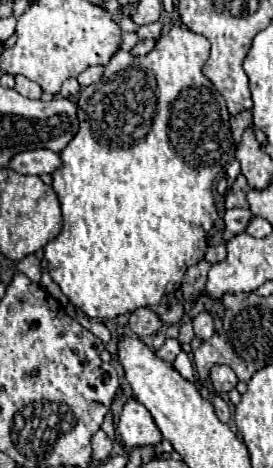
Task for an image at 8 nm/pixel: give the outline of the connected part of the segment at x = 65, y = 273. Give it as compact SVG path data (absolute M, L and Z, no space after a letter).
M172 27L166 35L162 35L156 41L156 47L146 57L134 57L126 51L118 51L106 65L102 79L90 87L84 87L80 93L80 99L78 99L80 131L68 143L68 147L60 153L64 167L52 173L54 191L62 207L62 229L44 247L44 257L48 261L50 277L60 285L68 301L92 319L112 319L112 317L126 315L140 307L158 305L164 295L180 287L186 269L204 259L204 253L208 249L206 233L212 229L214 219L218 217L218 211L214 207L212 187L216 179L226 171L228 163L234 159L234 139L232 139L230 125L228 125L230 115L228 115L226 103L222 95L216 91L216 87L212 87L212 83L208 83L208 79L202 75L202 67L208 59L208 53L210 53L210 43L204 35L198 35L186 27Z

